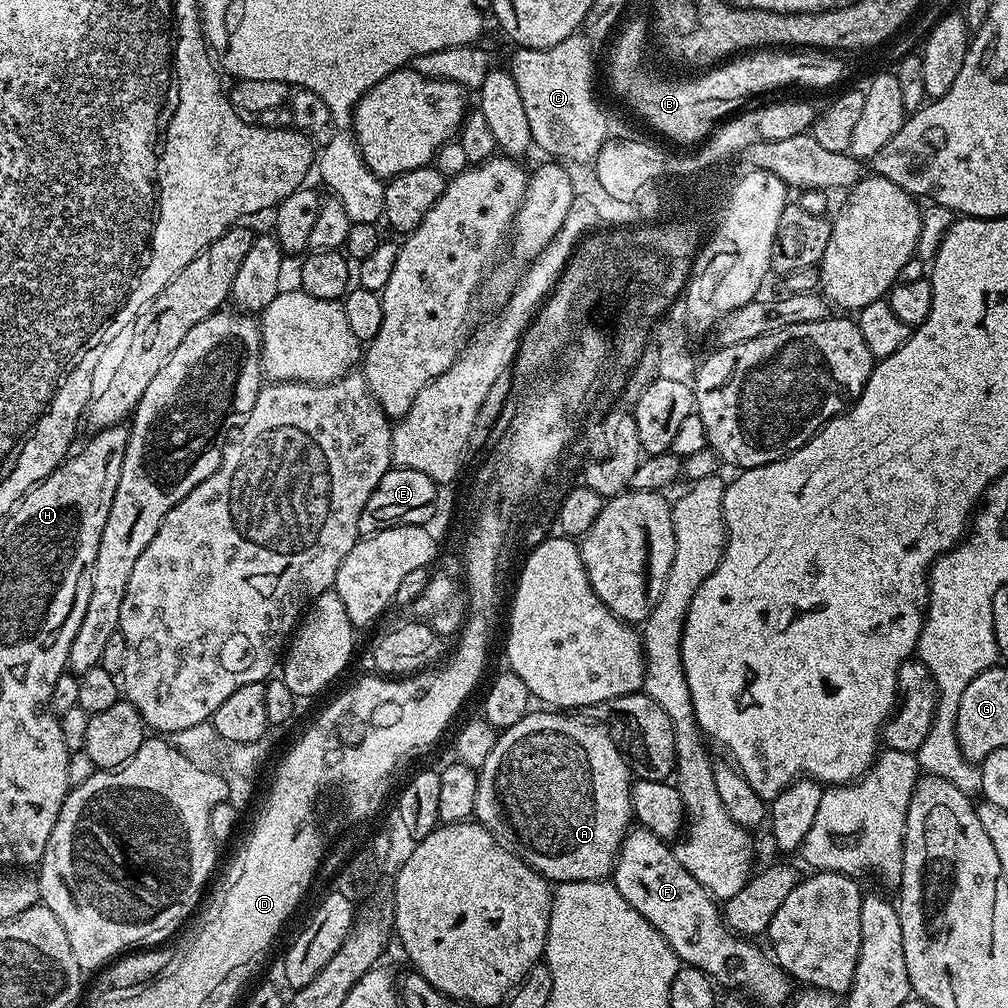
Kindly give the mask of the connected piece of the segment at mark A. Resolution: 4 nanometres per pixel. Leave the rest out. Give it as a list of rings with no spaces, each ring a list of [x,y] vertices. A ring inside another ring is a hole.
[[[540,710],[544,712],[529,711],[527,716],[522,717],[514,726],[503,729],[496,737],[494,750],[490,750],[490,758],[478,770],[478,794],[474,794],[475,823],[492,835],[504,848],[515,852],[517,856],[531,866],[535,872],[540,873],[549,882],[563,882],[565,880],[603,880],[611,877],[612,869],[616,866],[616,856],[620,853],[620,847],[624,841],[624,833],[633,823],[632,814],[632,786],[634,777],[632,769],[628,767],[628,761],[620,747],[612,740],[608,729],[599,724],[589,724],[583,718],[565,714],[560,710]]]

